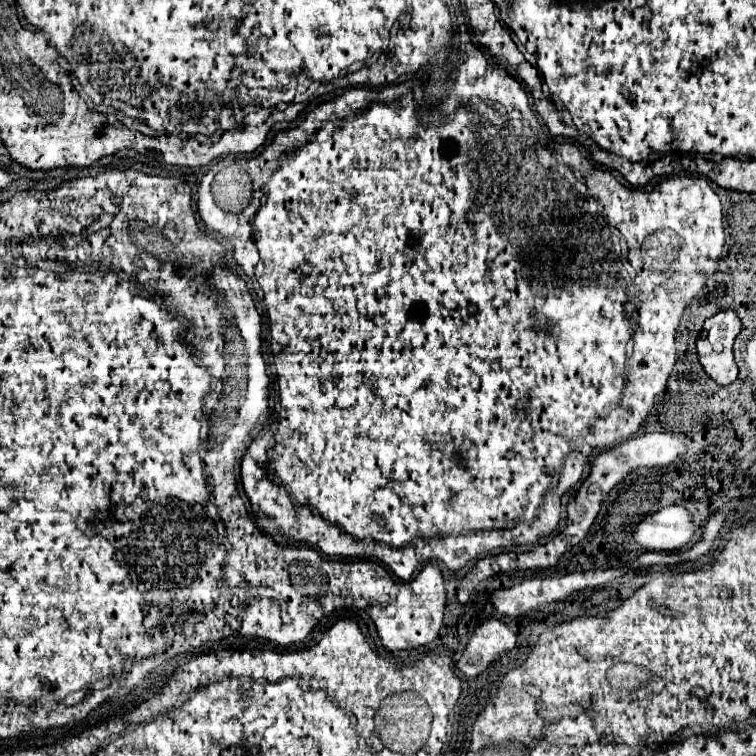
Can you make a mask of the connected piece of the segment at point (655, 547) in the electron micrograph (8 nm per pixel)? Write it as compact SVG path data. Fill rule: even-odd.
M670 505L654 515L646 515L636 527L632 527L630 537L646 551L674 551L692 541L694 523L688 509L680 505Z

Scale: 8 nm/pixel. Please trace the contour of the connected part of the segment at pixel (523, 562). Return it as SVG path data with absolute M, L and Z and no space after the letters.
M537 545L534 550L517 554L517 568L520 570L537 570L554 567L561 555L553 555L548 552L545 545Z

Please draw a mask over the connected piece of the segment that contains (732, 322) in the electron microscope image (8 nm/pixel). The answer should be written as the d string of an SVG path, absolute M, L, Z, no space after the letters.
M720 311L706 319L702 333L696 339L696 353L702 369L718 385L730 385L738 377L732 343L740 329L742 323L734 311Z

